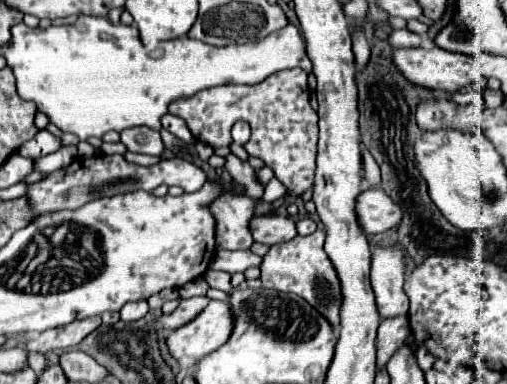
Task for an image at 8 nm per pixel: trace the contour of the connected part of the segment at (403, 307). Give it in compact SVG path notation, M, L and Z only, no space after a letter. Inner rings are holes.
M380 246L372 252L372 290L382 318L408 314L408 296L404 292L406 252L396 246Z

